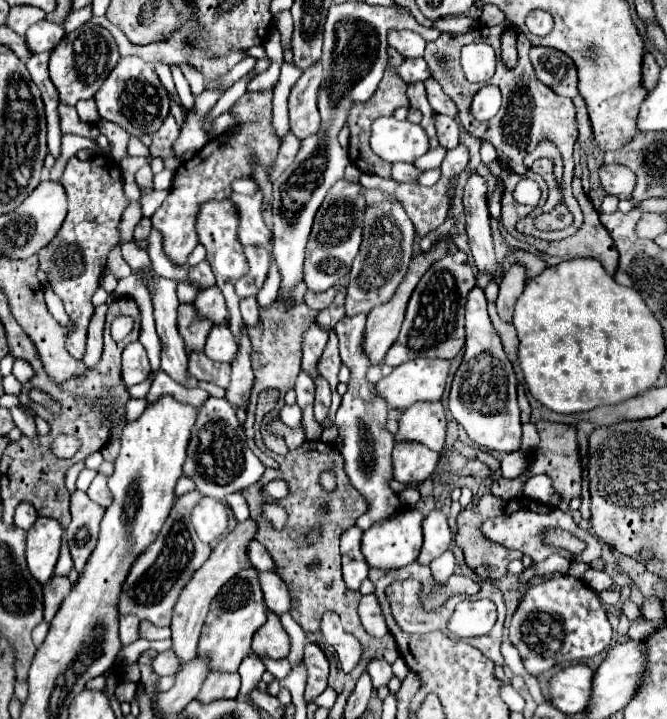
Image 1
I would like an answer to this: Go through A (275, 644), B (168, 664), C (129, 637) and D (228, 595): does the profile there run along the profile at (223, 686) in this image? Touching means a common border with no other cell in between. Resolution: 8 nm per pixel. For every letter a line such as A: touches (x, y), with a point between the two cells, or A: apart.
A: apart
B: apart
C: apart
D: touches (224, 670)

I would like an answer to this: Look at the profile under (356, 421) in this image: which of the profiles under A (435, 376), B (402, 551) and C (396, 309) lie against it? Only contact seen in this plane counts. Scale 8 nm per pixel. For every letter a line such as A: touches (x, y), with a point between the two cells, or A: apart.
A: touches (382, 396)
B: touches (382, 519)
C: touches (362, 340)

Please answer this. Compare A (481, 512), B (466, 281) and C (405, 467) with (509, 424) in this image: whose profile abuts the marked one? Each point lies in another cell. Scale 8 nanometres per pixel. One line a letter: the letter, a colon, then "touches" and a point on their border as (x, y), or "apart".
A: apart
B: touches (464, 317)
C: apart

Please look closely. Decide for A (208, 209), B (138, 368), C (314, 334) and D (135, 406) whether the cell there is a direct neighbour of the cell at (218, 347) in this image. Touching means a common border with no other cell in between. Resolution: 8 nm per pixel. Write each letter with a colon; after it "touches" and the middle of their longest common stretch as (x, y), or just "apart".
A: touches (233, 336)
B: apart
C: apart
D: apart

